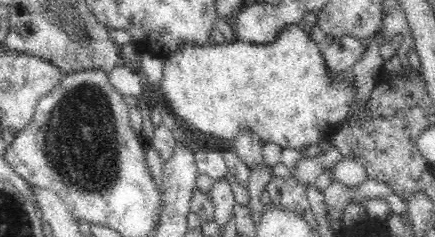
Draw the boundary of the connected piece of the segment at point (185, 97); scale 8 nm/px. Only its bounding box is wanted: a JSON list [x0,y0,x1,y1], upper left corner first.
[160,23,357,151]

